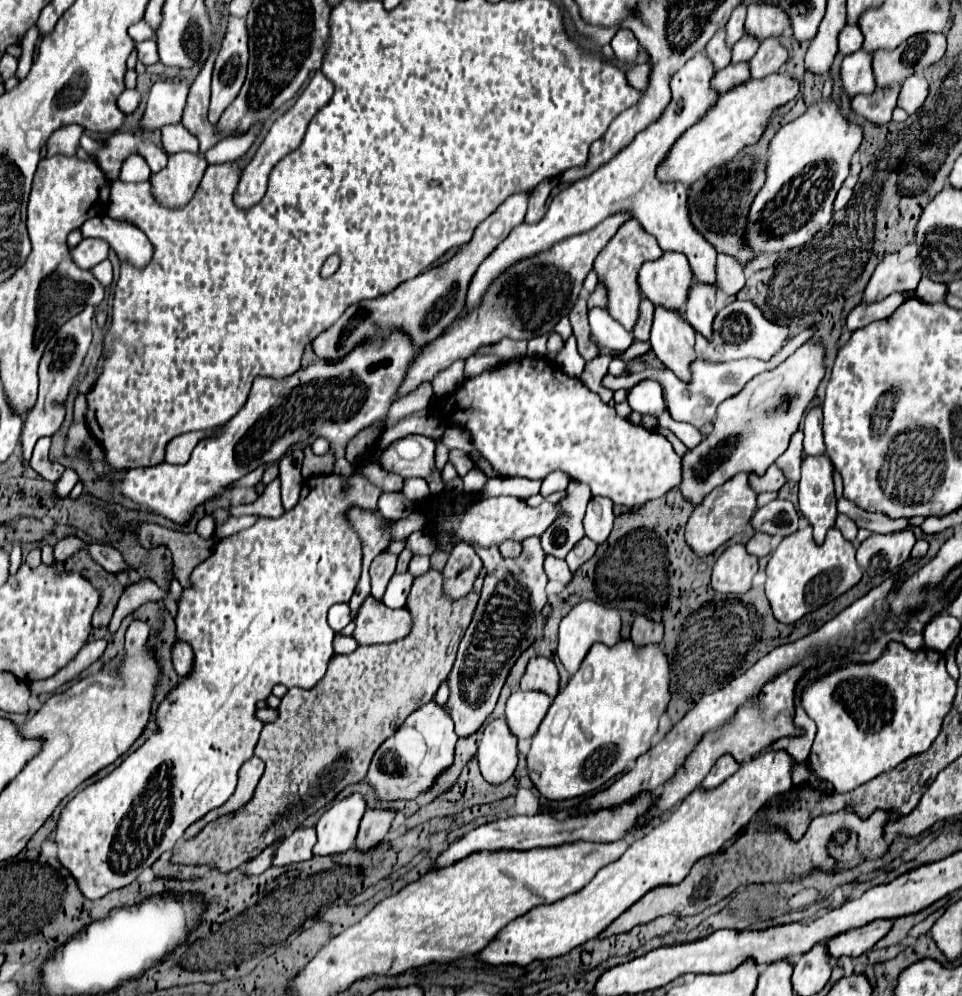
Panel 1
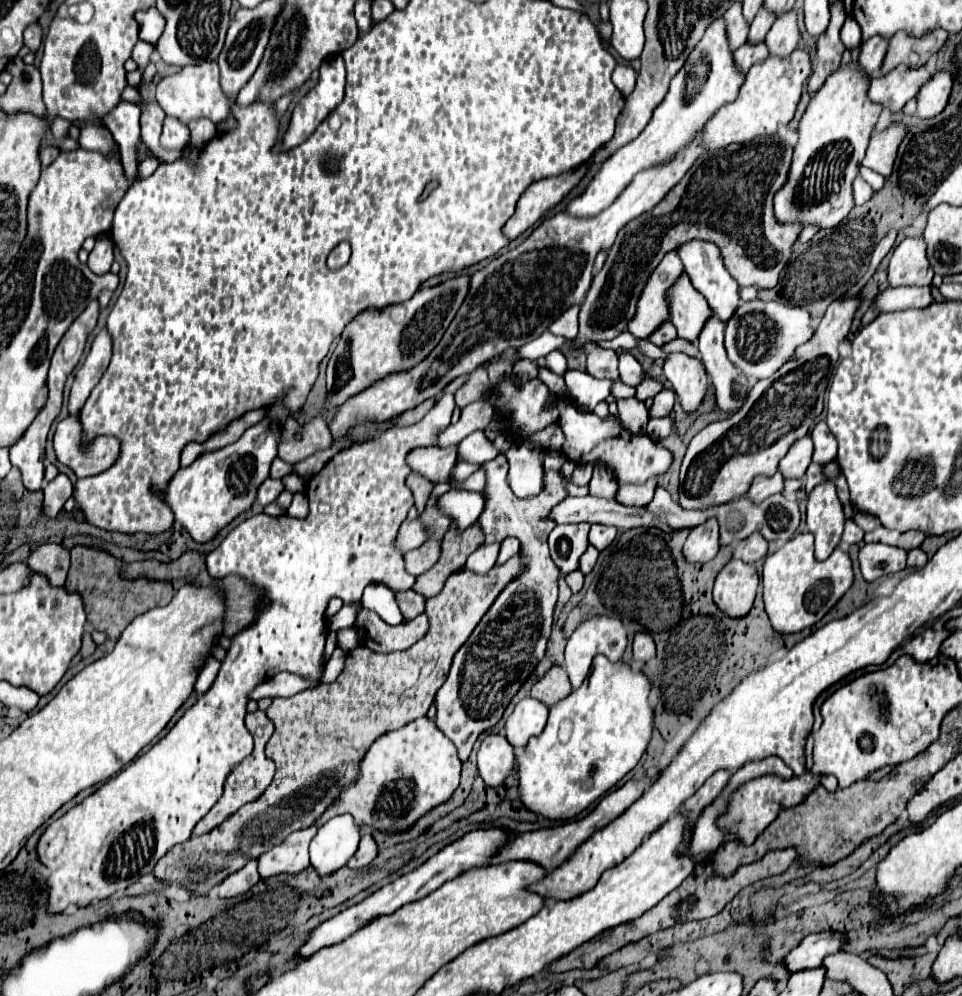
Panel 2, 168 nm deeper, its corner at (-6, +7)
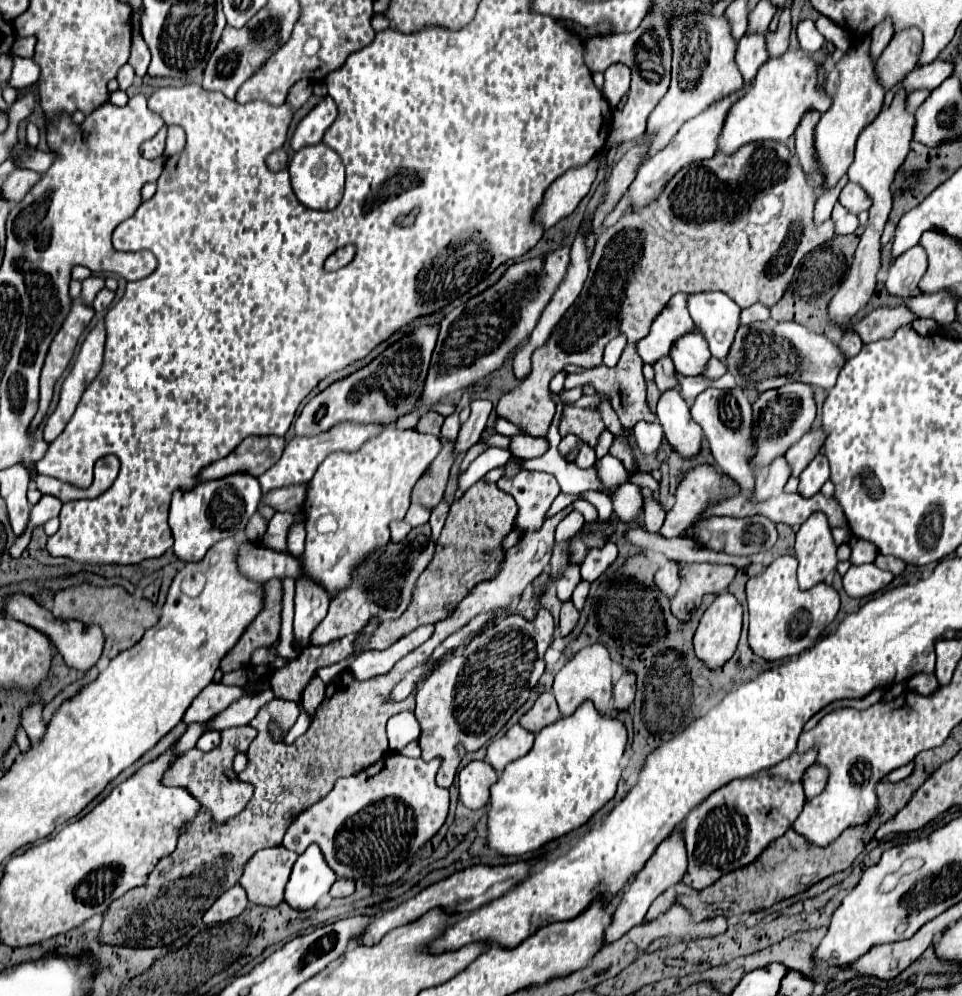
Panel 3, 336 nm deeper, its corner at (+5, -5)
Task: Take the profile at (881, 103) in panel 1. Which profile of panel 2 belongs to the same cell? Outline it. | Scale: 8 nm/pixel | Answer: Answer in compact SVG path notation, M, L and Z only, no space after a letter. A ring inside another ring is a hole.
M899 65L895 71L891 71L889 75L883 77L875 77L871 79L871 87L869 87L869 99L873 103L879 103L887 109L891 109L893 113L901 111L901 107L915 97L915 93L919 91L919 87L931 77L927 67L919 67L919 69L911 69L905 65Z

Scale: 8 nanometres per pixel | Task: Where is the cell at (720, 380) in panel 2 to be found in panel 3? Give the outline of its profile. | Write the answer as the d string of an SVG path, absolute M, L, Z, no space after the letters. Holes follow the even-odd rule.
M706 389L696 397L696 403L692 405L692 419L702 427L720 471L728 475L740 487L740 491L752 493L756 471L752 469L750 461L756 455L758 447L752 439L754 417L752 417L752 405L746 399L746 395L740 389L726 389L726 391Z

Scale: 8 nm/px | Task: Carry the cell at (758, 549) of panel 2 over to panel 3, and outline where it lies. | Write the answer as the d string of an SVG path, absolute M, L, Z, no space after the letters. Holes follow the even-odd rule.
M680 565L680 589L672 597L670 613L678 621L688 621L692 611L700 607L702 597L708 593L726 591L734 579L736 569L724 565Z

